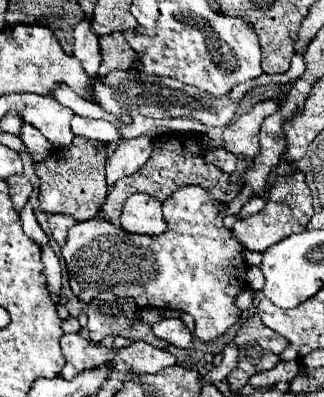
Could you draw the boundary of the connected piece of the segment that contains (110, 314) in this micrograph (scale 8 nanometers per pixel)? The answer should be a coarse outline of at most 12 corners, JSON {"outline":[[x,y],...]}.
{"outline":[[103,292],[87,306],[91,342],[107,336],[143,340],[153,336],[129,298]]}

